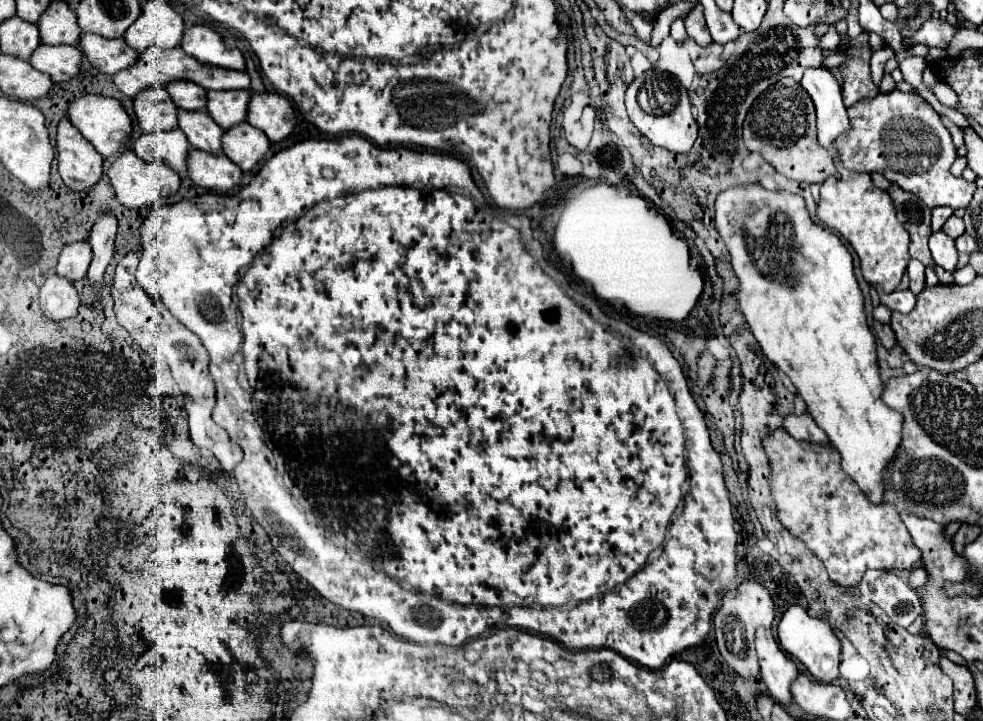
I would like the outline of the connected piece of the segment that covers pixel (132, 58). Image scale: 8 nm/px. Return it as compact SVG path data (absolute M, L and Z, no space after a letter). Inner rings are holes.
M81 34L79 48L87 54L89 62L107 76L113 76L119 70L133 66L139 58L139 54L131 50L127 42L121 38L109 40L95 34Z

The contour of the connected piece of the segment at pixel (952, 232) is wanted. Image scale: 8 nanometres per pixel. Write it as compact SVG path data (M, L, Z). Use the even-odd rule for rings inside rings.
M951 216L951 218L945 222L943 232L947 232L947 236L951 236L951 238L955 240L955 238L959 238L959 236L965 232L965 224L963 224L963 220L961 220L961 218Z

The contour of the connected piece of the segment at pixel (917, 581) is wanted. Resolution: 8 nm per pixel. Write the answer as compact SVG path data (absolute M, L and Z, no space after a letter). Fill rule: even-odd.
M915 568L915 570L911 570L911 576L909 576L909 584L911 584L911 588L921 588L921 586L925 586L925 582L927 582L927 572L923 570L923 568Z

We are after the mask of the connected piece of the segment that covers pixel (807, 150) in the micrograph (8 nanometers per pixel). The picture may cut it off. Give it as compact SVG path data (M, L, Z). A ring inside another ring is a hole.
M793 78L775 82L775 86L769 86L753 102L743 124L743 142L751 152L759 152L777 172L791 180L823 184L827 176L837 176L831 154L817 142L813 102Z

